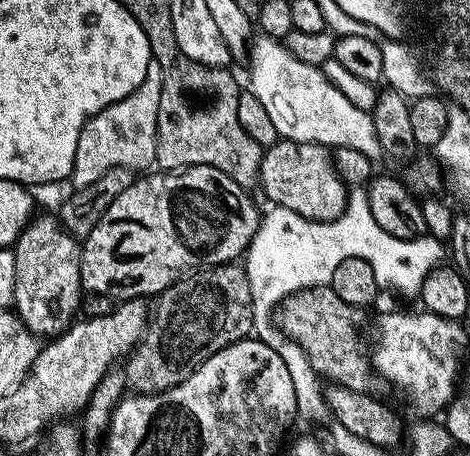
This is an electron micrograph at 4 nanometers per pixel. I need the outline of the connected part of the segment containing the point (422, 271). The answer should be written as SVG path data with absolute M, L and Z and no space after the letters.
M359 188L350 191L343 215L331 222L314 222L284 206L272 205L270 209L268 214L266 211L260 217L259 227L248 244L245 255L245 269L255 317L253 334L260 342L269 344L269 348L273 348L281 360L285 360L285 368L289 368L289 377L293 380L293 393L297 395L298 417L302 421L304 418L307 422L323 426L331 418L331 409L327 406L321 379L312 368L305 351L292 342L278 325L273 324L273 311L284 298L296 294L298 290L330 286L337 264L350 258L368 261L381 288L389 287L405 296L418 297L425 277L442 265L447 250L440 239L428 234L411 241L390 236L389 232L377 224L377 220L373 220L367 195Z

